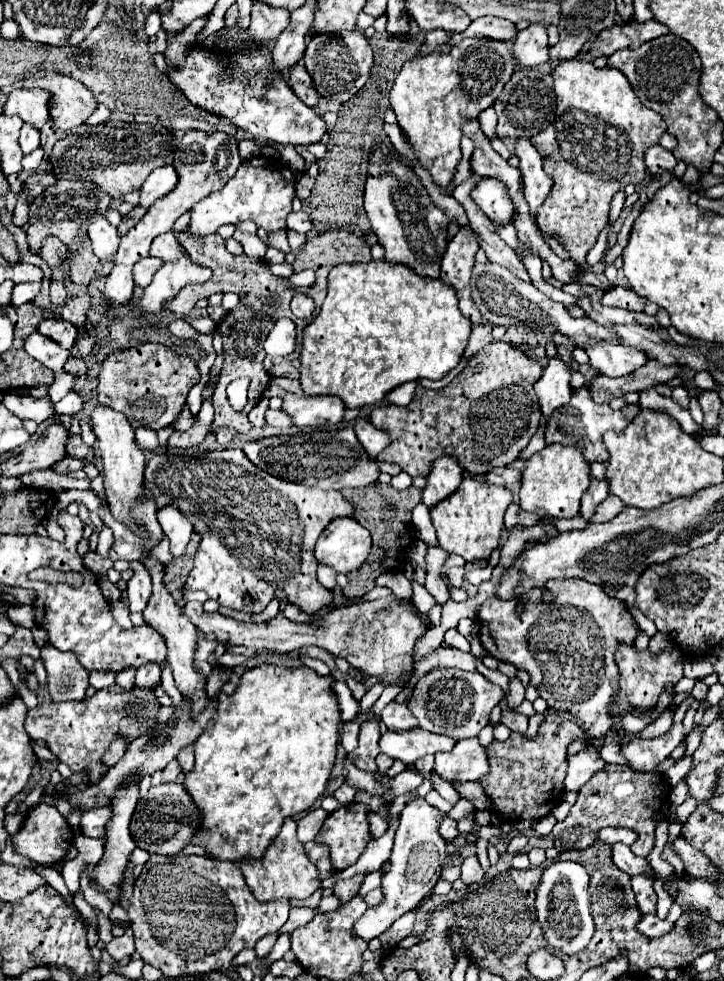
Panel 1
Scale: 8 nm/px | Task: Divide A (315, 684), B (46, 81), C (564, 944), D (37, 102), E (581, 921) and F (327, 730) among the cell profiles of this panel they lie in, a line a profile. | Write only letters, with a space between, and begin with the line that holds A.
A F
B
C E
D

